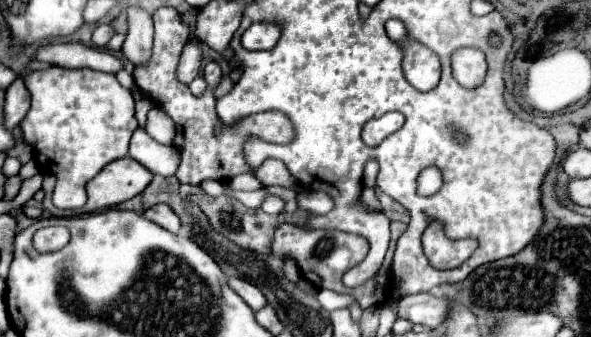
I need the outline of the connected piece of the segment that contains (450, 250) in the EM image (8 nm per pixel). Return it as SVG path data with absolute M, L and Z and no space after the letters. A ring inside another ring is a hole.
M432 222L422 234L422 244L426 250L426 256L430 258L430 264L440 270L456 268L464 260L472 256L476 250L478 242L472 238L462 238L462 240L452 240L446 238L444 234L444 224L442 222Z

